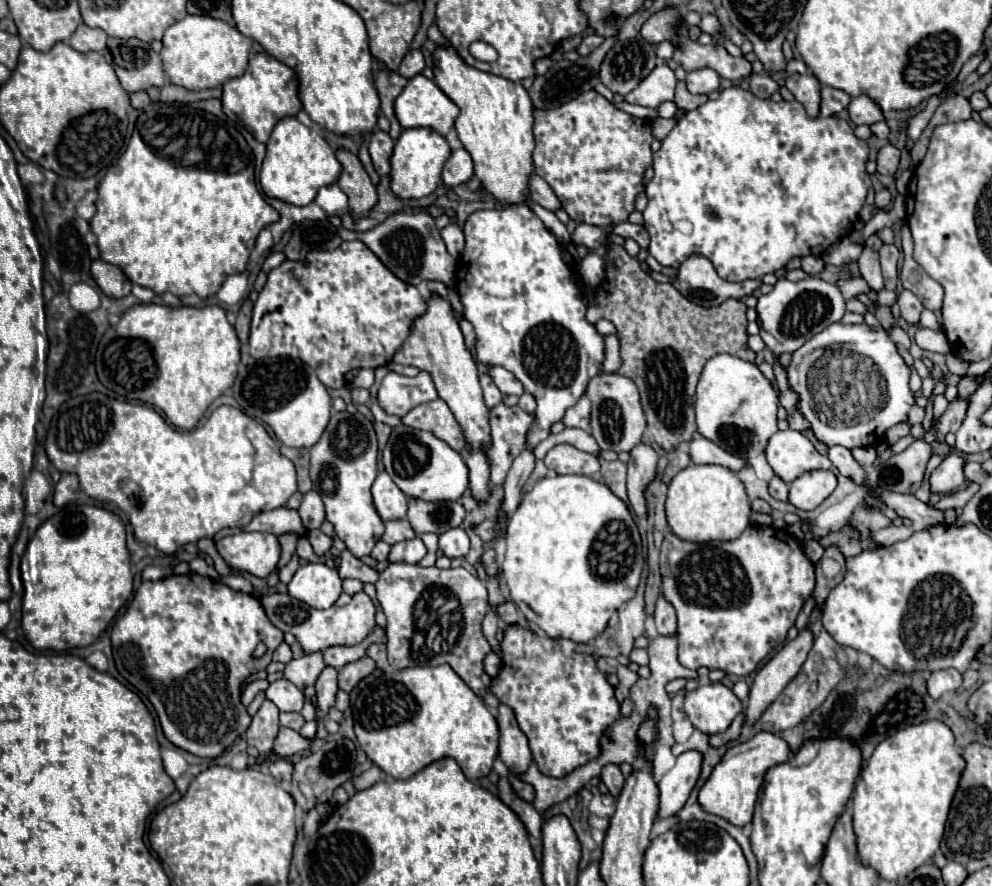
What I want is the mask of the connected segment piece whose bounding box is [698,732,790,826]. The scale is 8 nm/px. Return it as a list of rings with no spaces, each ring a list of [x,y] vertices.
[[[758,732],[748,742],[728,748],[724,758],[714,766],[706,784],[700,788],[700,794],[698,794],[700,806],[706,812],[722,816],[736,826],[746,826],[752,820],[758,790],[764,782],[766,770],[776,764],[786,762],[788,758],[790,758],[790,746],[786,744],[784,738],[772,732]]]

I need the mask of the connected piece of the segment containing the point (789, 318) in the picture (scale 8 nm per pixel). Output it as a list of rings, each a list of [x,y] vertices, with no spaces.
[[[808,276],[802,282],[790,282],[786,278],[780,278],[770,294],[758,298],[756,312],[758,312],[760,336],[766,342],[768,350],[772,350],[772,354],[778,356],[782,352],[794,352],[826,326],[840,322],[840,318],[846,312],[846,302],[838,286],[828,284],[820,278]]]

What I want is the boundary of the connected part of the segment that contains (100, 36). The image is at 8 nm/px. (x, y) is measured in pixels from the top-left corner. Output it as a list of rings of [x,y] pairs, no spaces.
[[[80,24],[68,44],[78,52],[102,52],[106,48],[106,34],[100,28],[90,28],[86,24]]]

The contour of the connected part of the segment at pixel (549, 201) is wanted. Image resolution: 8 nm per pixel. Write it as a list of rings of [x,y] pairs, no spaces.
[[[532,174],[532,178],[530,178],[530,198],[532,198],[536,204],[540,204],[540,206],[544,206],[546,210],[550,210],[550,212],[556,212],[556,210],[562,208],[558,196],[556,196],[554,190],[548,186],[548,182],[544,182],[544,178],[540,178],[540,176],[536,176],[536,174]]]

